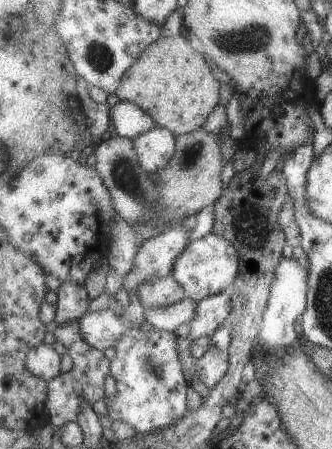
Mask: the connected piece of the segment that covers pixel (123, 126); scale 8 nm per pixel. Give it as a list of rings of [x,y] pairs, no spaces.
[[[121,100],[112,108],[112,115],[116,132],[134,141],[159,125],[152,114],[131,101]]]

